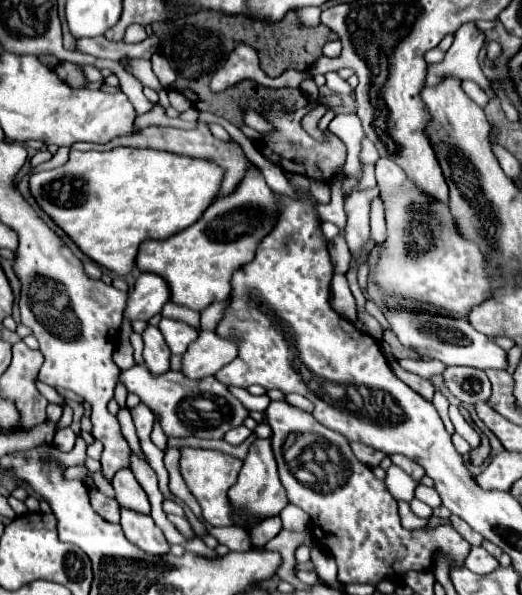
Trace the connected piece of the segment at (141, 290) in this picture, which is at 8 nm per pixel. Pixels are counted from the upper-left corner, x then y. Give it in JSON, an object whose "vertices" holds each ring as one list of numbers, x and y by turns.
{"vertices":[[140,274,136,280,134,290,128,294,128,302,124,308,124,318,144,320,148,322,154,314,162,310,162,306,168,302,168,286,164,286,162,278,156,278,156,274]]}

